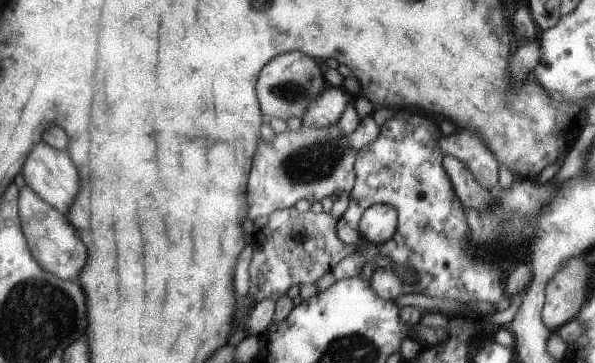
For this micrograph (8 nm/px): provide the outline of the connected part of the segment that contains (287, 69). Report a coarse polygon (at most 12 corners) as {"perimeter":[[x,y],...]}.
{"perimeter":[[277,54],[259,75],[269,118],[302,119],[325,90],[315,58]]}

